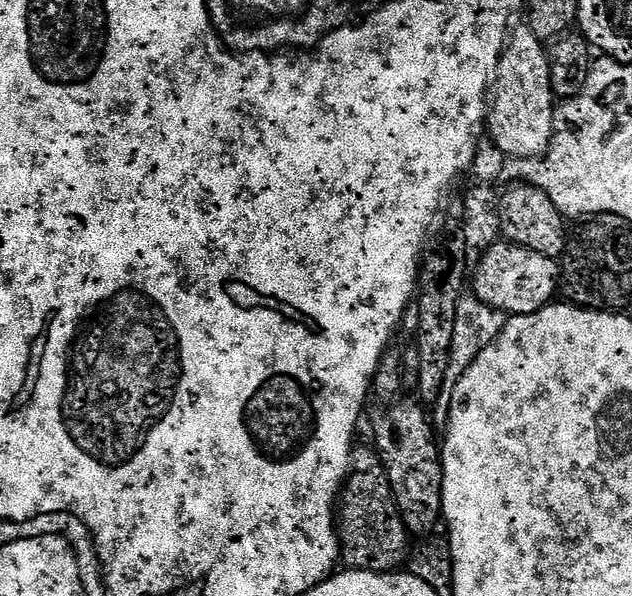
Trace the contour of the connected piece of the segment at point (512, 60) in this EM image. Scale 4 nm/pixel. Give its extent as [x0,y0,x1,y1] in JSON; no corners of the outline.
[487,26,557,160]

